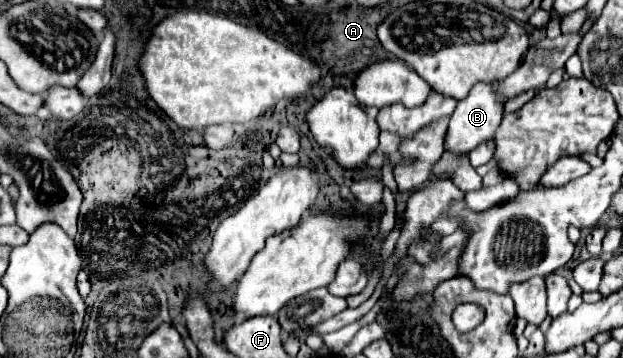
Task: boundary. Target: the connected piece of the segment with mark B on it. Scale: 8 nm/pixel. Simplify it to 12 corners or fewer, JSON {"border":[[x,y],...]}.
{"border":[[475,84],[451,114],[445,150],[489,142],[503,118],[497,84]]}

